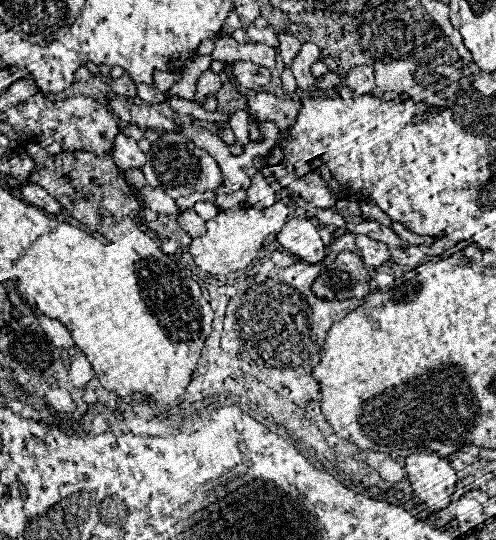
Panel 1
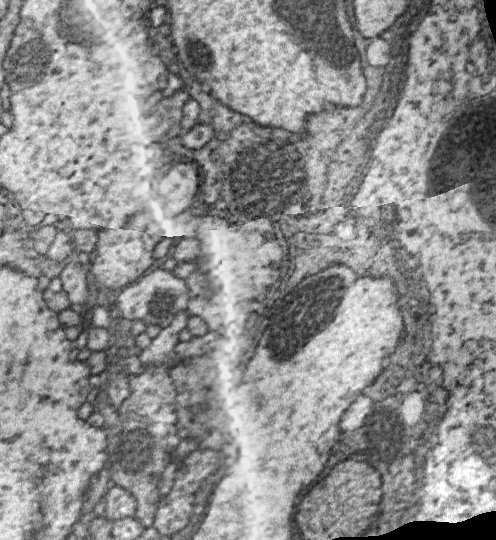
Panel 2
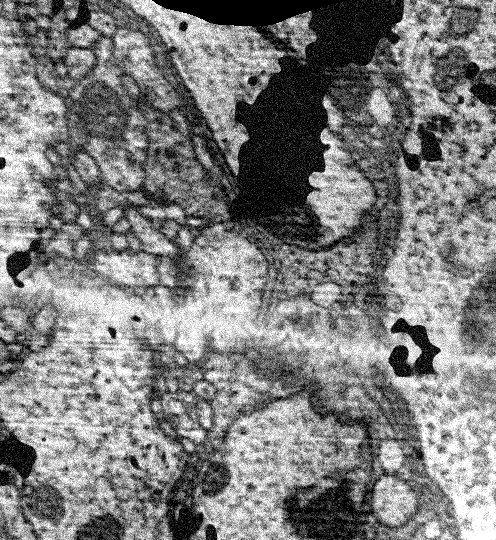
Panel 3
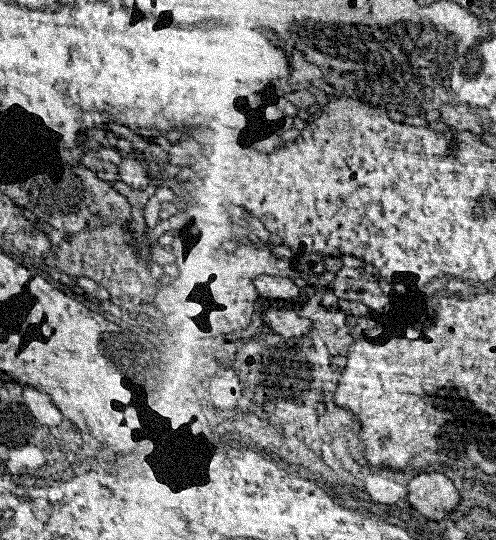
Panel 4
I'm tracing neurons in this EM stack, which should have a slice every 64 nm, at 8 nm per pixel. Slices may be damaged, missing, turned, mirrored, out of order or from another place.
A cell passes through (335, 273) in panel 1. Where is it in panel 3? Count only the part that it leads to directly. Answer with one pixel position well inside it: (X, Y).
(203, 389)

